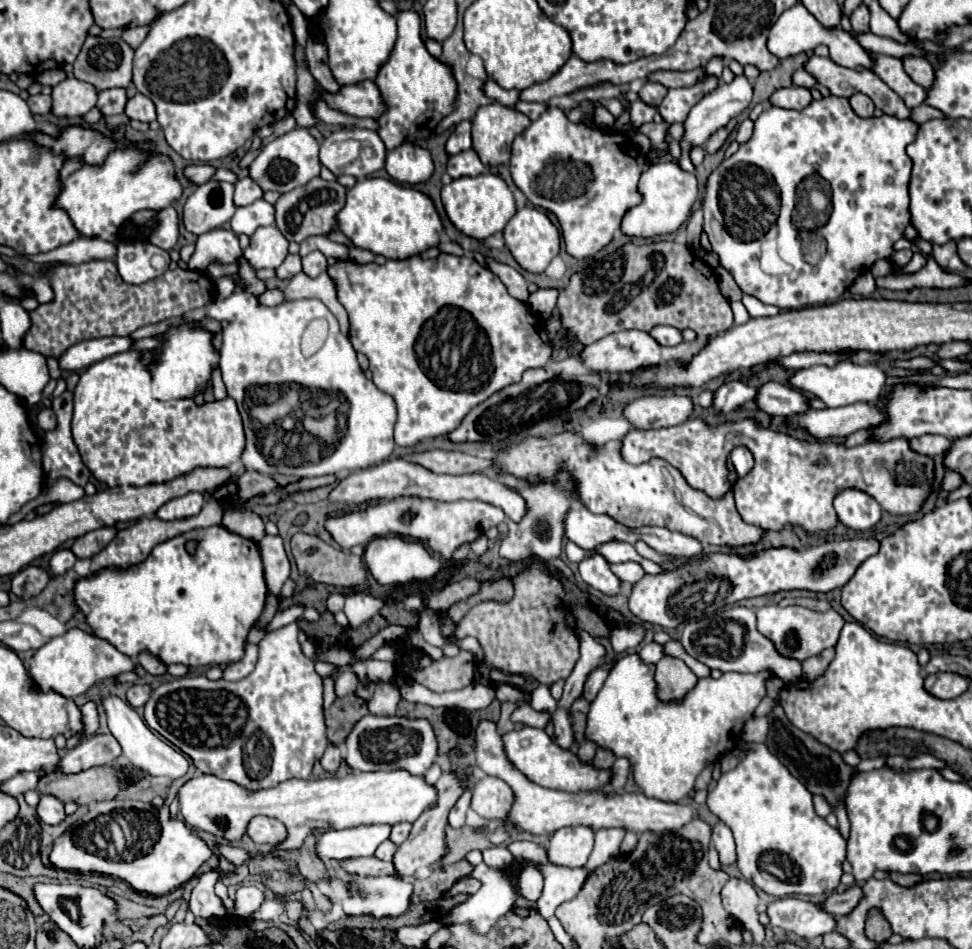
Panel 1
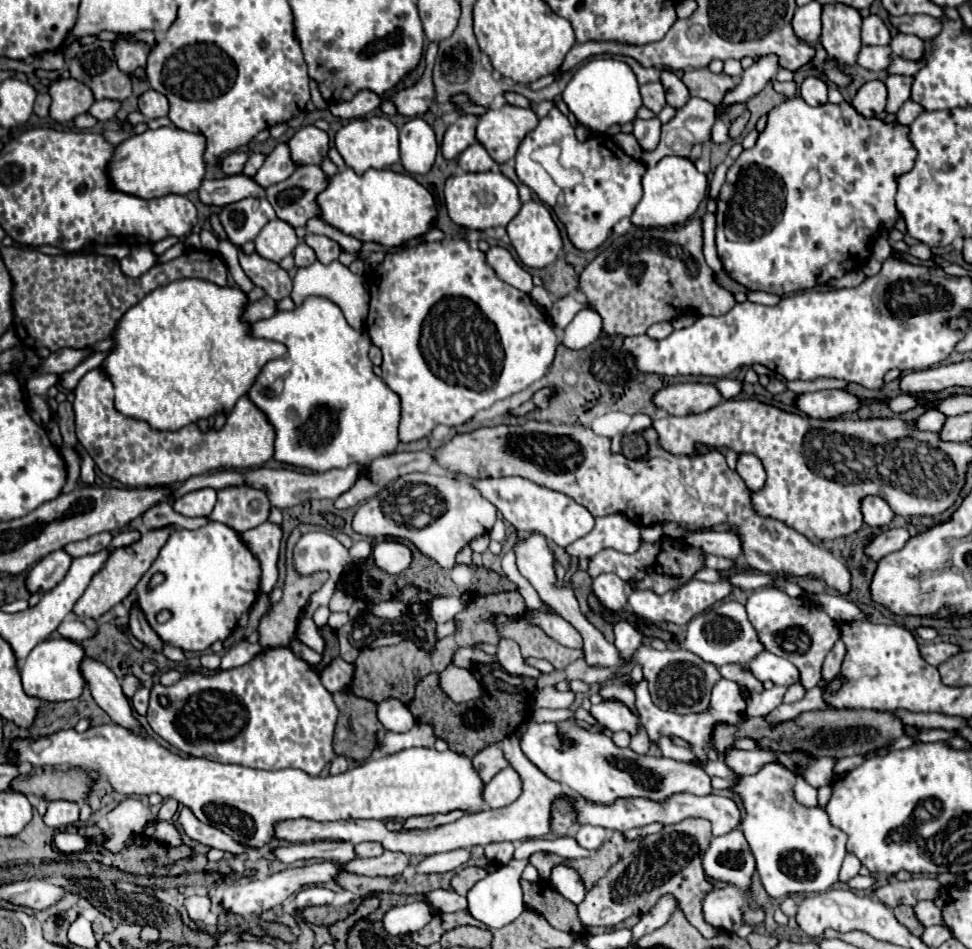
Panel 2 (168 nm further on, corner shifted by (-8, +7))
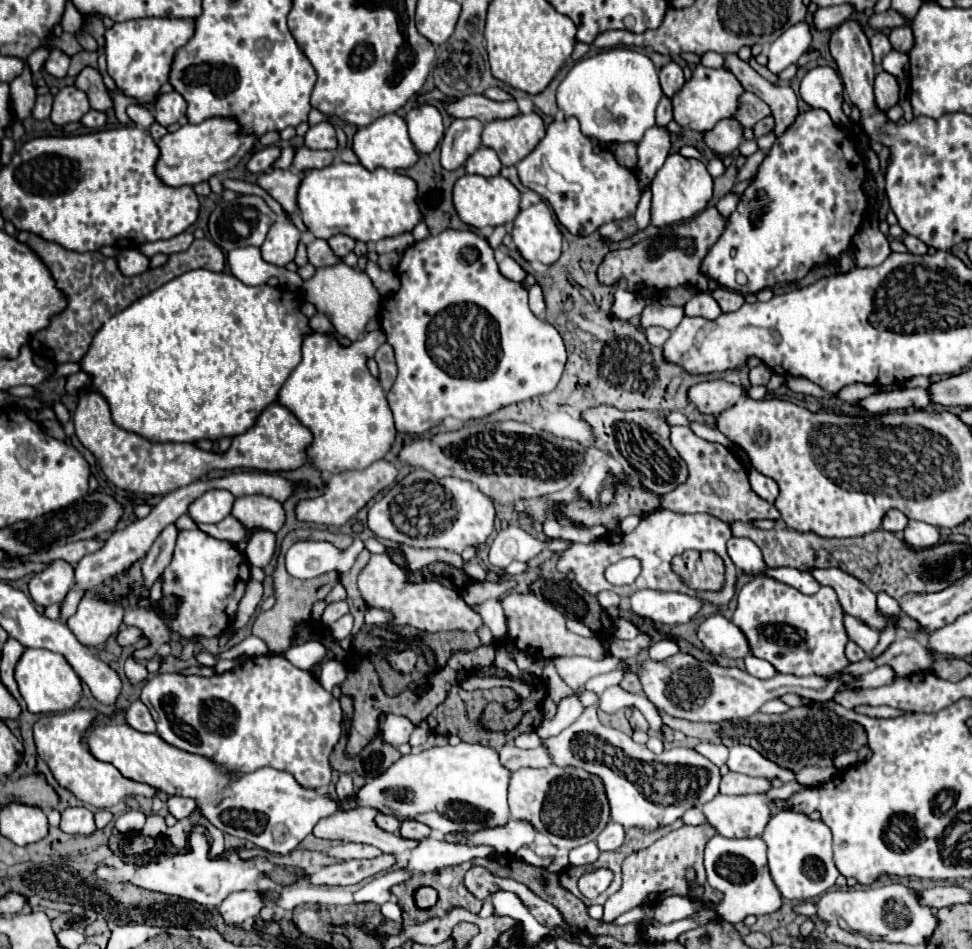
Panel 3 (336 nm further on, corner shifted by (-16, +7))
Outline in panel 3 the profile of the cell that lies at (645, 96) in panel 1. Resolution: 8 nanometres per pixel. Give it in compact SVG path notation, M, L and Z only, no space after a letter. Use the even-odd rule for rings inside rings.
M662 97L658 103L658 109L656 109L656 125L666 129L670 121L672 121L672 103L668 97Z

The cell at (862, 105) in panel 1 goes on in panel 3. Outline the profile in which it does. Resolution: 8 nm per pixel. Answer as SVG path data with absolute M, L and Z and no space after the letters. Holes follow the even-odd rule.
M880 71L876 75L874 83L874 95L876 95L876 105L882 111L888 111L900 101L900 85L898 79L886 71Z

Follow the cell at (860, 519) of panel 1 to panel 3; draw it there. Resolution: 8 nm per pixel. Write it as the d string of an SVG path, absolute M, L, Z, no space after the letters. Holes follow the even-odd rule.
M896 509L888 511L886 517L884 517L884 523L882 523L882 527L884 527L886 531L892 531L892 533L902 531L906 525L908 525L908 517L906 517L902 511L896 511Z

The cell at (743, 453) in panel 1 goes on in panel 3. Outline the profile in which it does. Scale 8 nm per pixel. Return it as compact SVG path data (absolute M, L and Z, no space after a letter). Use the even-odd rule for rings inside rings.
M750 469L748 471L748 477L750 477L750 485L752 489L768 503L774 503L776 497L778 497L778 485L774 479L770 477L764 477L762 473L758 473L756 469Z

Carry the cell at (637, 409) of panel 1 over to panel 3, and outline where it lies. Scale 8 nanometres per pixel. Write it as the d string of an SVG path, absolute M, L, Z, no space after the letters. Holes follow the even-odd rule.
M724 379L698 383L688 391L690 403L696 405L696 409L706 415L718 415L718 413L730 409L734 403L738 403L742 399L742 395L744 395L744 391L740 385L728 383Z

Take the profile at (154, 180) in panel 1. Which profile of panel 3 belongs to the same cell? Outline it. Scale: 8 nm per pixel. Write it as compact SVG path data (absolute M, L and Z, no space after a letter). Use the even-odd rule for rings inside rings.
M210 117L198 125L186 123L178 131L164 135L158 141L160 161L156 165L158 177L170 185L196 185L208 181L212 175L220 175L232 169L254 145L256 137L250 133L242 133L240 123L234 117Z

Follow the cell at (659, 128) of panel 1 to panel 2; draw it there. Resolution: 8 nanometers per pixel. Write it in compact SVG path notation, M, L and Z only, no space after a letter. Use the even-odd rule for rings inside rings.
M692 97L682 109L676 111L674 119L662 125L660 143L654 151L644 151L642 161L654 167L666 155L688 157L692 145L710 141L710 127L716 121L716 109L712 103Z

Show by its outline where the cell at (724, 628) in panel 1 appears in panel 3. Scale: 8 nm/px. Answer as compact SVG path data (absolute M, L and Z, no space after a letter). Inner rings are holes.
M720 613L708 617L700 625L698 637L704 643L704 649L718 657L742 659L750 653L748 641L742 635L742 631L730 619L722 617Z

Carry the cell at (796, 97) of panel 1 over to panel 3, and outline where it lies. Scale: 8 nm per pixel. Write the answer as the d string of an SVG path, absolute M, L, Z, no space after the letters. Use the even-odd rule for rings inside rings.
M832 67L810 69L800 81L800 97L812 109L824 109L834 123L848 129L848 117L840 107L840 77Z

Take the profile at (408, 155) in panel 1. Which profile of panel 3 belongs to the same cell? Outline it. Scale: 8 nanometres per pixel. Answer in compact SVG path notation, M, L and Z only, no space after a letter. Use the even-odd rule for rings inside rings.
M428 103L410 109L406 115L406 123L408 123L410 139L420 153L434 151L434 147L438 145L438 141L444 135L442 115L440 115L438 107L428 105Z

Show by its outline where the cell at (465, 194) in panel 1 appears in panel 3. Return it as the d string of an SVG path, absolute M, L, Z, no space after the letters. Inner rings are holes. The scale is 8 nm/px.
M462 175L454 185L454 207L462 223L482 229L486 225L506 225L512 223L520 211L520 191L502 175L482 177L482 175Z

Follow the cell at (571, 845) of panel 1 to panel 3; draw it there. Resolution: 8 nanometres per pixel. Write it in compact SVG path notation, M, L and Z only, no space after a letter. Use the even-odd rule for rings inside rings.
M610 821L606 825L606 829L600 833L600 837L596 839L596 843L598 843L598 847L602 851L616 851L624 843L624 835L626 835L624 827L614 823L614 821Z

